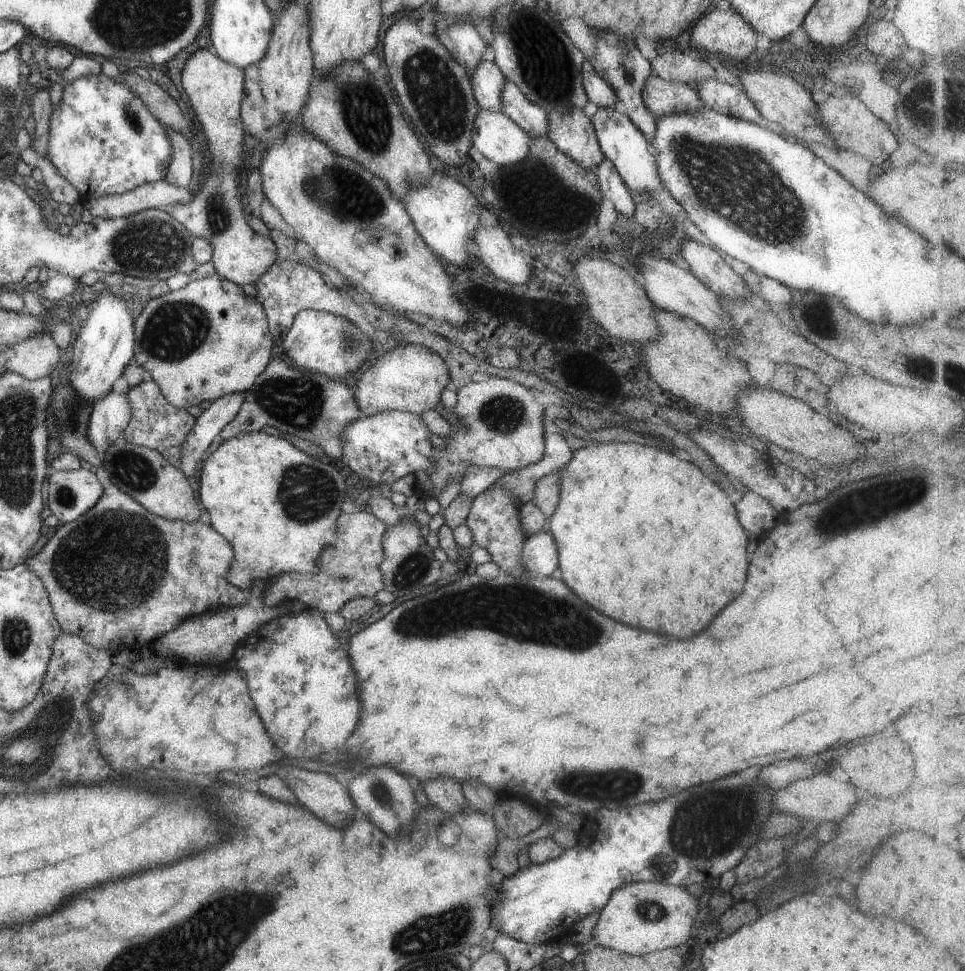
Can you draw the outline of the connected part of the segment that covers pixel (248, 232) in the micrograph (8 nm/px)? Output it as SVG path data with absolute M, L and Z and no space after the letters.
M195 50L182 67L181 87L201 125L207 147L205 166L199 189L192 192L191 202L173 206L170 215L182 224L192 238L204 238L212 247L210 262L219 276L243 286L255 282L277 261L276 249L270 238L254 232L246 222L247 210L240 195L239 171L243 170L244 126L239 116L243 93L243 70L227 64L213 51Z

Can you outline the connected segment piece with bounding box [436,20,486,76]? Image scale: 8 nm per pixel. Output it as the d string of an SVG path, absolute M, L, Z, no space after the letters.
M467 20L455 24L440 24L436 37L449 51L451 58L467 70L467 76L471 76L471 72L483 60L481 56L486 47L472 23Z

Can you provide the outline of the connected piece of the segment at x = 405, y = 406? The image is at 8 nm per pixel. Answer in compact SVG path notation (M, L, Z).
M424 346L393 347L380 352L372 361L371 366L354 375L351 384L355 404L359 410L359 417L373 416L387 411L415 413L432 410L439 404L439 396L449 382L449 374L445 362L434 352Z

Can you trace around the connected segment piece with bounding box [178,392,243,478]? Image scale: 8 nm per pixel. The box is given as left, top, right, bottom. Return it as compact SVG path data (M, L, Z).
M243 392L225 394L211 402L195 419L189 436L181 444L181 466L179 470L185 477L192 476L197 463L203 458L208 446L214 442L221 428L237 414L243 402Z

